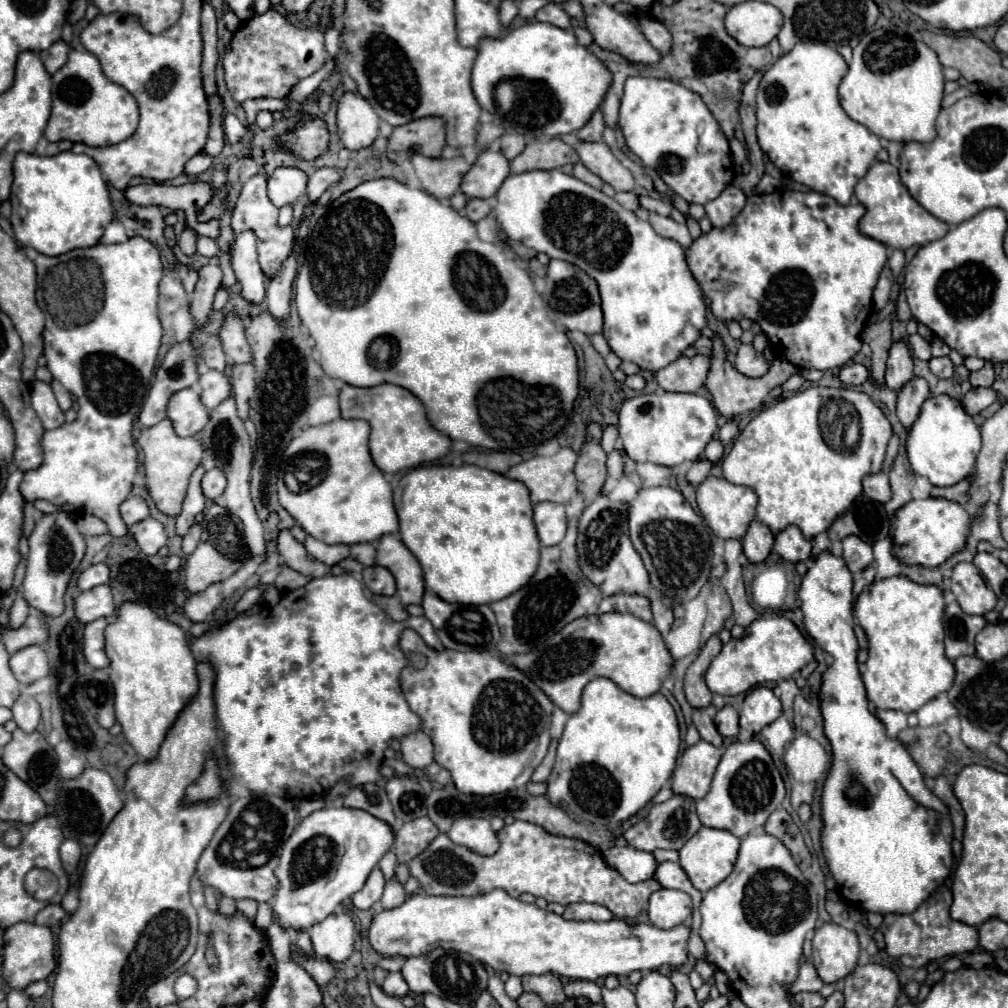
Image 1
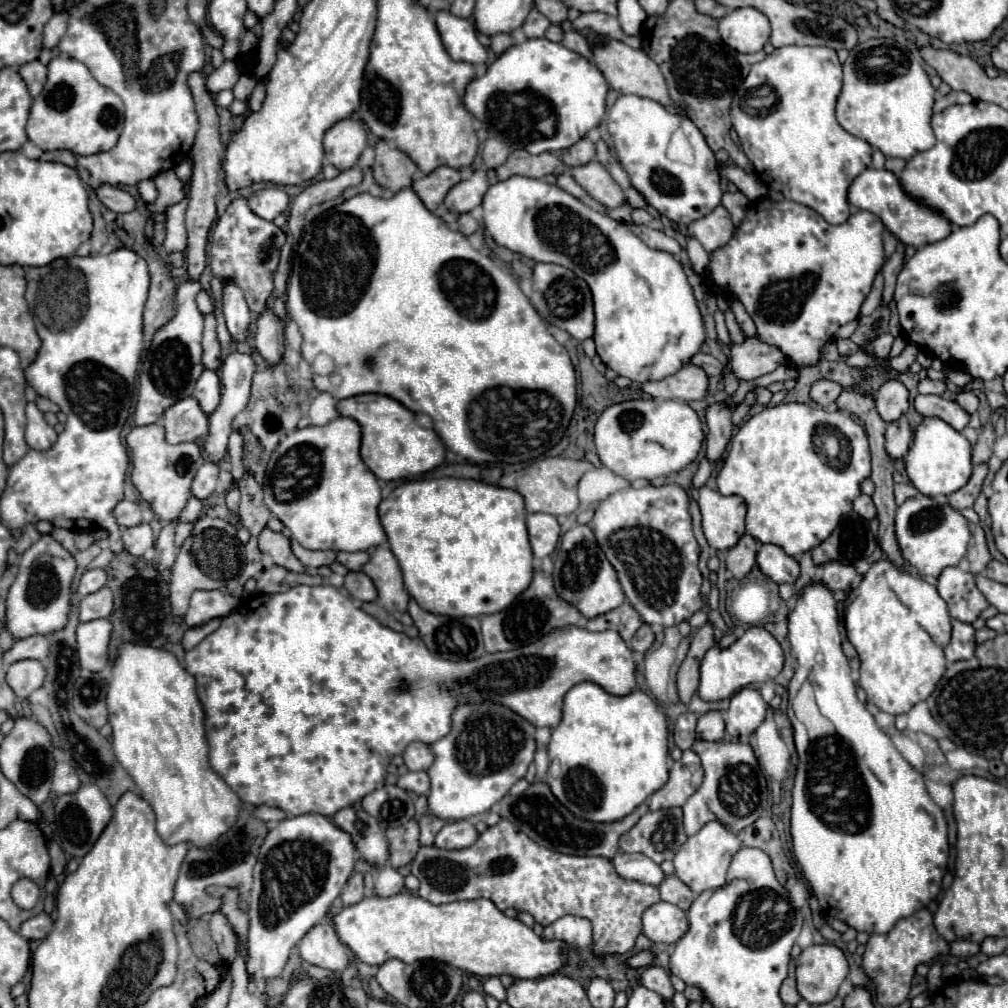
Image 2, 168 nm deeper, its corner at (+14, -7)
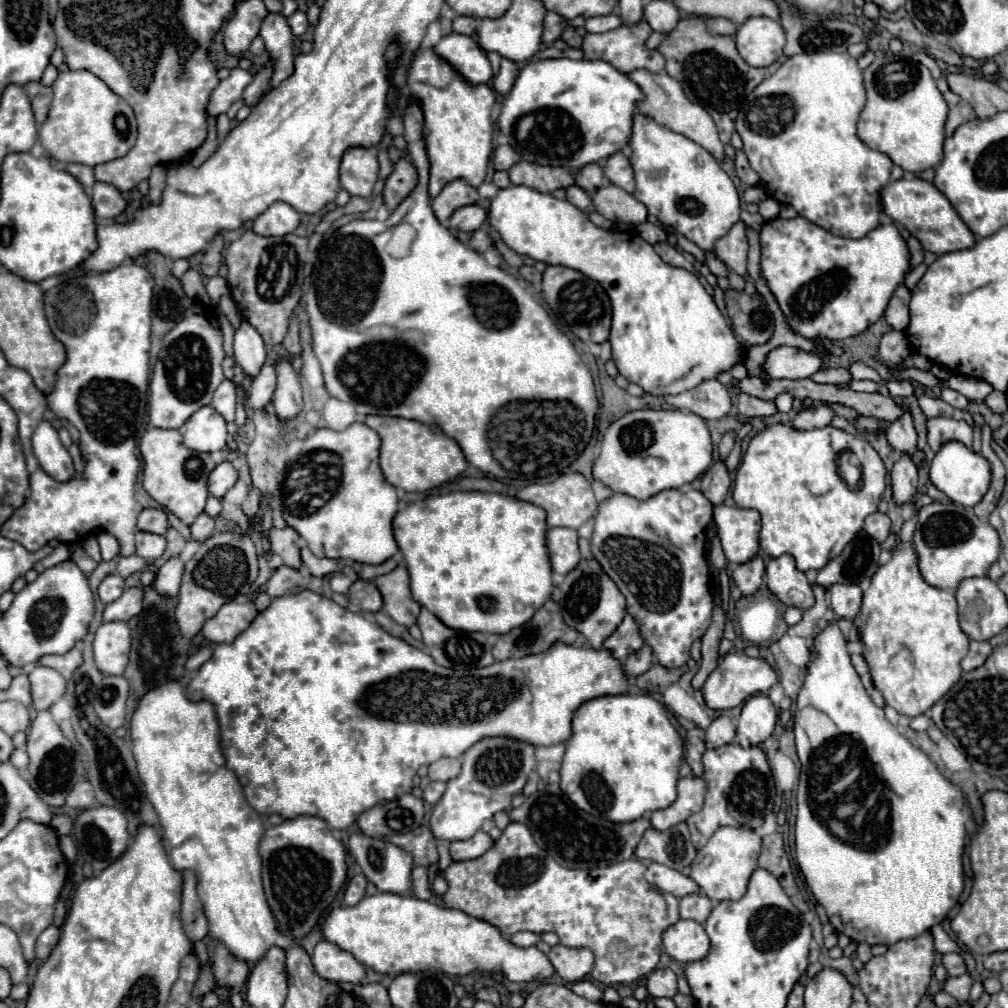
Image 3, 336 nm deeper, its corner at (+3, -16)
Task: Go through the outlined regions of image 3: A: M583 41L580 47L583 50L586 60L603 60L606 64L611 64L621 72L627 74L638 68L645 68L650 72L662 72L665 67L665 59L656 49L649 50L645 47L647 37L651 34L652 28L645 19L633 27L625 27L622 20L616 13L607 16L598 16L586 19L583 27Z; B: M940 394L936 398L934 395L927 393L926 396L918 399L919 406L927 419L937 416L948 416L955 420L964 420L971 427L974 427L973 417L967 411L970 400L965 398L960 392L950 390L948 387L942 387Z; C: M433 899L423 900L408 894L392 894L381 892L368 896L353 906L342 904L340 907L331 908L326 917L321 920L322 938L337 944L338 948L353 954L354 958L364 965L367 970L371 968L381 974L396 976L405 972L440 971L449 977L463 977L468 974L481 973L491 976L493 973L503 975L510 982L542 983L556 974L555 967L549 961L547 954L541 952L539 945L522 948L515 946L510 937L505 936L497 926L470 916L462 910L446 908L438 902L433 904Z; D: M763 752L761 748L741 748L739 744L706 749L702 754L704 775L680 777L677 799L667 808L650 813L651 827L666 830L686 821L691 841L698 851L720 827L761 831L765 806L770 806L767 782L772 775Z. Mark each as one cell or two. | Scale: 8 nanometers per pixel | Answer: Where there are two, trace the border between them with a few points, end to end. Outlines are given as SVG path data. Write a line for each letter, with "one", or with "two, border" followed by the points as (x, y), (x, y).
A: two, border (622, 25), (609, 31), (583, 32)
B: two, border (937, 397), (954, 407), (966, 409)
C: one
D: two, border (704, 775), (707, 788), (703, 805), (685, 820)

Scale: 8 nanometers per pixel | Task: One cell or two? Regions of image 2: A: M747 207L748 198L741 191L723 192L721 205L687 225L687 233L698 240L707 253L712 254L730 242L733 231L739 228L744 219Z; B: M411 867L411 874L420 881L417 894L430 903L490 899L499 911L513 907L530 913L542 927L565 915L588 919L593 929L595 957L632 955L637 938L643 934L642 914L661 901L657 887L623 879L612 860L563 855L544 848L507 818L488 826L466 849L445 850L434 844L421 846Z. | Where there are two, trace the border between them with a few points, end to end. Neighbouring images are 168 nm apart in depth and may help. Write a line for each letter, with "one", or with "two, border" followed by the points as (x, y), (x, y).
A: two, border (721, 203), (729, 214), (731, 223), (736, 228)
B: one

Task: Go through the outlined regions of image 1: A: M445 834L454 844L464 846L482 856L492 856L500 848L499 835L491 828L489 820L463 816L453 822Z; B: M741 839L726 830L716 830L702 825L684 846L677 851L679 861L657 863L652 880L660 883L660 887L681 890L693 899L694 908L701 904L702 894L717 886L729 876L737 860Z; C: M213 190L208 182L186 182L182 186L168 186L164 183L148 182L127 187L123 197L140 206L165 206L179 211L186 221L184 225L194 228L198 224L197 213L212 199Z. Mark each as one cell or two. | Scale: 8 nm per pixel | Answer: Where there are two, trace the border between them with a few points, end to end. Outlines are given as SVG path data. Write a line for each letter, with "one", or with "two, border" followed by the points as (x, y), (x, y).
A: one
B: two, border (679, 861), (678, 863), (689, 881), (702, 893)
C: one

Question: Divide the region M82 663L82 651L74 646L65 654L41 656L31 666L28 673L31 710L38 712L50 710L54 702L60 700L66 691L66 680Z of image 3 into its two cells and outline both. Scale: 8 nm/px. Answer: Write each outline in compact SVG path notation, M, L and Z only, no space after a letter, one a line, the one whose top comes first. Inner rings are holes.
M74 646L65 654L49 654L46 656L41 656L36 660L36 665L46 666L48 668L54 668L57 672L60 672L64 678L72 678L71 674L74 673L76 669L82 663L82 651L79 646Z
M34 665L27 670L32 699L31 710L50 710L66 691L66 678L54 668Z

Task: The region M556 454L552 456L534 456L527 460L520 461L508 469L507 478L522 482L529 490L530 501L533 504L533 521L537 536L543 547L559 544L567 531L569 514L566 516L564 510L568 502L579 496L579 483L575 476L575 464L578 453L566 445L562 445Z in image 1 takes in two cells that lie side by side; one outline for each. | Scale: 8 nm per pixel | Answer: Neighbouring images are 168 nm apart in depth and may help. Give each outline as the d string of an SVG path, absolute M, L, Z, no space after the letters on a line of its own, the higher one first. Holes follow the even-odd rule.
M562 445L556 454L552 456L538 456L535 453L534 456L527 460L520 461L512 468L508 469L507 478L522 482L529 490L530 501L532 504L538 504L538 502L557 502L568 506L570 500L578 498L579 496L579 483L575 476L575 464L577 462L578 453L566 445Z
M549 501L538 502L538 504L533 505L534 527L543 547L559 544L565 538L569 518L569 514L566 516L566 512L564 512L566 509L567 506L563 504Z

